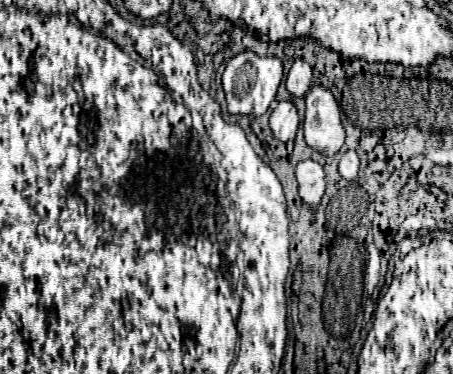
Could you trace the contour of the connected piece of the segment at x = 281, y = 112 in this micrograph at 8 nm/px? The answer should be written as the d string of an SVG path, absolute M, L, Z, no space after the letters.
M282 100L278 104L278 108L272 110L270 120L272 120L270 128L278 140L282 140L282 142L294 140L298 126L300 126L300 118L298 118L296 106L290 100Z

